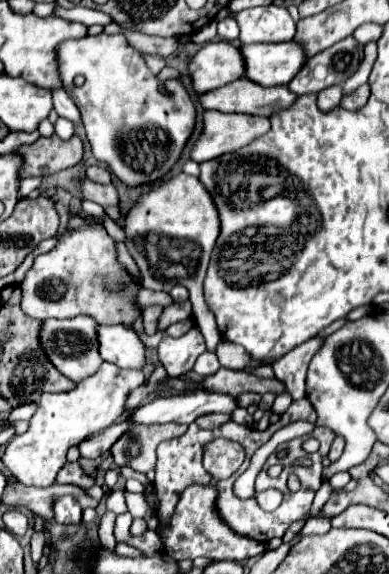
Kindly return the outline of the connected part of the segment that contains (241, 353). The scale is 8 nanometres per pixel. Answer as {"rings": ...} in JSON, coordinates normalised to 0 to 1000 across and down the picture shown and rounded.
{"rings":[[[568,592],[558,599],[558,610],[553,610],[563,631],[573,641],[589,641],[589,645],[614,645],[614,641],[630,641],[640,634],[640,620],[635,613],[620,606],[620,603],[604,603],[594,599],[589,592]]]}

